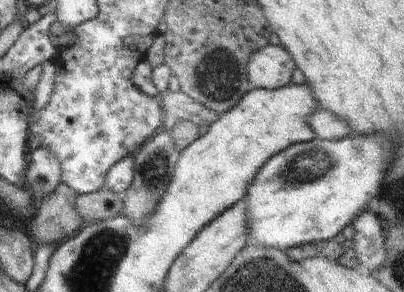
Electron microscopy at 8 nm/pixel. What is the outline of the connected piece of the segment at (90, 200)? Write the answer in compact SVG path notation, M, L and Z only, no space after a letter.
M102 188L77 195L75 207L85 223L96 222L120 215L123 212L123 199L114 191Z

